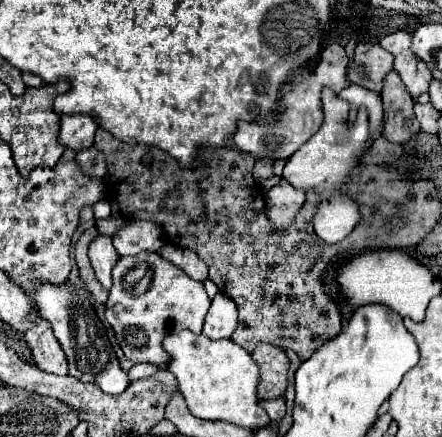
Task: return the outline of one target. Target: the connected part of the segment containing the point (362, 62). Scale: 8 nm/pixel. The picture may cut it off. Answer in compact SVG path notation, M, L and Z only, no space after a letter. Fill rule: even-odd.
M360 43L354 51L354 61L348 69L350 83L362 85L372 91L382 89L382 79L392 71L394 57L378 43Z

